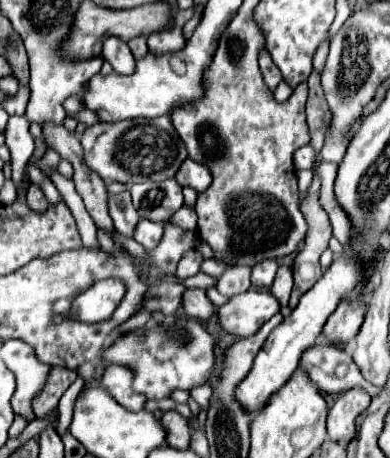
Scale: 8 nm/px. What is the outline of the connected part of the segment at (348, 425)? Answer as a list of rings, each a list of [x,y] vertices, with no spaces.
[[[351,388],[339,394],[327,416],[327,434],[331,440],[349,442],[355,436],[355,418],[369,406],[371,396],[363,388]]]

